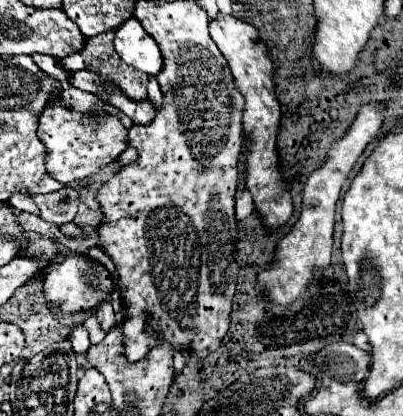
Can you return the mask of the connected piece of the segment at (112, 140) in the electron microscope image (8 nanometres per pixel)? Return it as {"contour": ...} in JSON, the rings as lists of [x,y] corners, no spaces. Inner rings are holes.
{"contour":[[[54,95],[42,110],[38,122],[38,138],[46,146],[46,170],[48,174],[70,184],[74,180],[98,174],[106,164],[116,160],[128,146],[128,130],[116,116],[94,118],[88,112],[74,112],[64,106],[61,95]]]}

